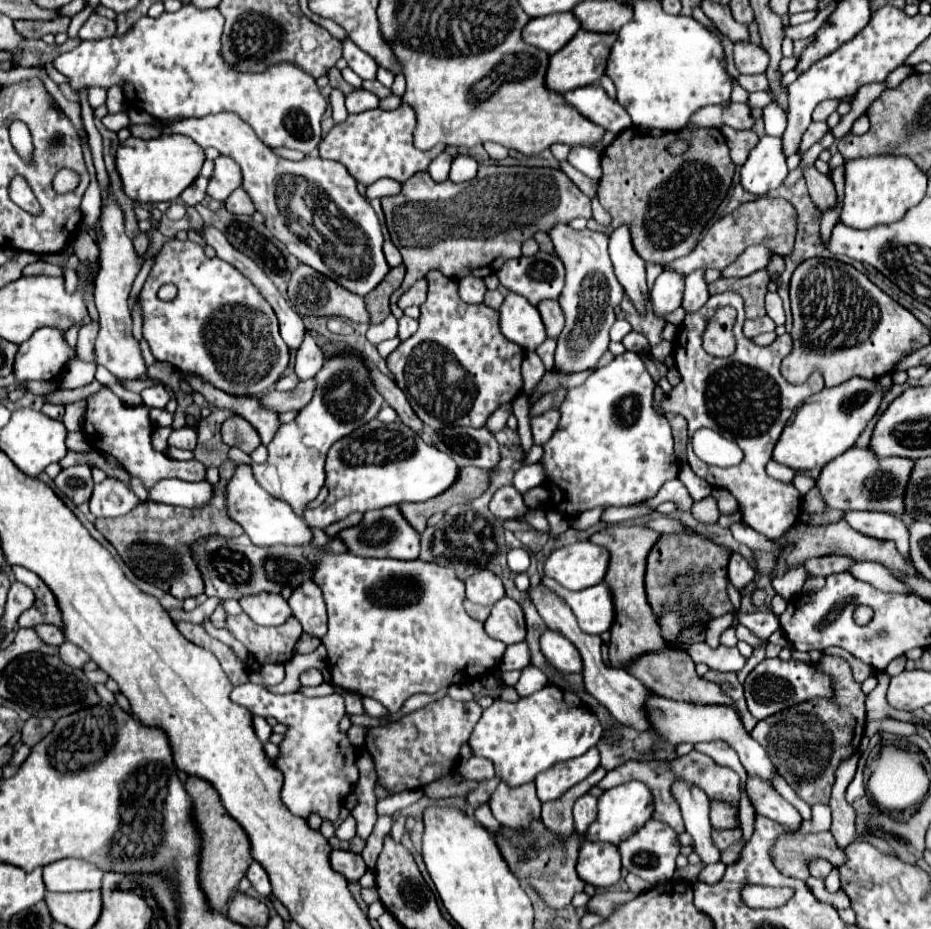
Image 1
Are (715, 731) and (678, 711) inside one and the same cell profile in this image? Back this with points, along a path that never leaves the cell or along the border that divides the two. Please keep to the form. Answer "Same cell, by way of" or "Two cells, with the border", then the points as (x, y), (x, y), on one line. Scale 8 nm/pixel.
Same cell, by way of (695, 724)

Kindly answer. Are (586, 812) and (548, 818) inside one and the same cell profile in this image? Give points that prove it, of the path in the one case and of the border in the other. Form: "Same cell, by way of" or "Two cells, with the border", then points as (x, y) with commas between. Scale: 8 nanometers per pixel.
Two cells, with the border (575, 830), (573, 821), (574, 804), (576, 803), (576, 800), (580, 798), (580, 796), (589, 793)

